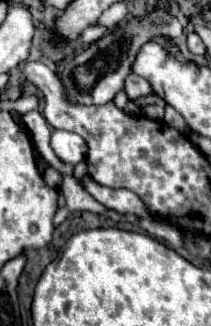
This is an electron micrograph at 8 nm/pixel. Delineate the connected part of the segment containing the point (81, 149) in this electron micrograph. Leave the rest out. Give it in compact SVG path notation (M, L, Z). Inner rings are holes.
M63 129L53 131L53 135L51 135L51 147L53 147L55 155L57 155L61 161L71 163L71 165L77 165L77 163L83 161L85 155L87 155L87 145L85 145L85 141L83 141L77 133L63 131Z

